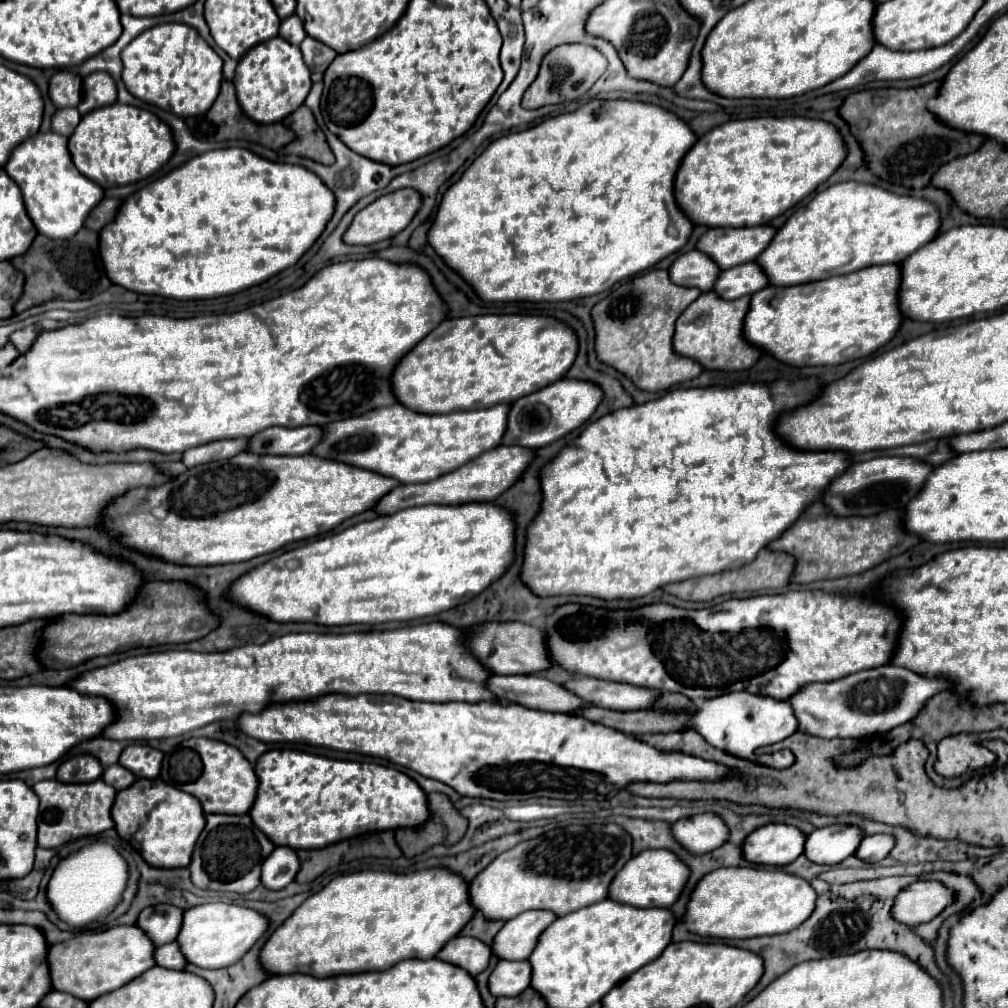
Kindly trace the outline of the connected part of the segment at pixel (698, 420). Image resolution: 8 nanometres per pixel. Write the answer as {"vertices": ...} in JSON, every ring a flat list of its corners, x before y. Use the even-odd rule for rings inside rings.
{"vertices":[[814,378,798,382,740,384,736,388,686,388,686,390,680,388,668,392,666,396,654,402,650,400,646,404,622,408,598,418,596,422,586,426,578,438,566,444,554,460,542,466,538,474,542,502,538,514,534,516,534,520,526,530,524,562,520,568,522,584,528,586,540,598,574,594,574,596,592,596,600,600,636,600,670,582,718,574,722,570,734,570,752,562,770,540,778,538,778,534,782,534,786,526,792,526,798,520,798,514,802,514,802,510,808,504,816,502,824,494,826,486,850,466,850,456,844,452,798,452,786,446,774,434,774,422,778,414,798,404,812,402,818,396,818,392,820,386]]}

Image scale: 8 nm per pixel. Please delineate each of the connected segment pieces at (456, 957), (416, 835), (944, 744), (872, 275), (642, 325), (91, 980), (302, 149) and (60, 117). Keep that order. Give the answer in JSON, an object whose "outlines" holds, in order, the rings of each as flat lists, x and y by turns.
{"outlines":[[[456,936,450,942,446,942,446,946,436,954,438,960,442,962,450,962,462,970,466,970,470,976,480,974,490,960,492,952,490,946,476,940,476,938,464,938,464,936]],[[428,794,430,818,422,828,416,830,396,830,396,842,406,858,414,858,436,844,452,846,462,840,468,822,452,806,450,798,444,794]],[[956,734,942,738,938,744,938,758,934,762,934,770,944,778,958,778,968,770,979,770,982,767,982,758,988,752,986,748,978,746,972,734]],[[884,264,790,288,768,286,750,300,744,338,772,358,796,368,834,366,866,358,884,346,902,324,898,310,894,310,898,270,900,266,896,264]],[[650,270,636,276,624,286,614,288,604,300,592,308,596,330,596,356,618,372,630,376,634,386,646,392,668,390,674,384,688,382,702,372,702,366,690,358,682,358,672,350,672,334,676,318,700,296,698,288,684,288,670,282,666,270]],[[114,926,104,932,78,934,66,942,52,944,46,954,52,990,72,994,80,1000,94,1000,154,966,154,944,138,926]],[[300,106,292,114,290,126,296,132,296,140,282,150,284,156,294,154,294,156,302,156,302,158,310,158,314,162,320,162,324,166,330,166,334,162,334,154,324,138,324,132,316,124,310,108]],[[60,108,52,116,52,130,62,136,70,136,74,132,74,126,78,126,78,122,80,114,76,108]]]}

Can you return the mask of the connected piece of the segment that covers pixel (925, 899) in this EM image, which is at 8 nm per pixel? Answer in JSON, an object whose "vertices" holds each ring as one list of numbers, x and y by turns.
{"vertices":[[918,880,906,886,894,898,892,918,906,926,918,926,938,916,952,900,954,900,954,894,944,884,934,880,930,882]]}

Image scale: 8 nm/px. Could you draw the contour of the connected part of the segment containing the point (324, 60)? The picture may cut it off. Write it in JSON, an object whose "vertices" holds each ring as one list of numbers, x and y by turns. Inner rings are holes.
{"vertices":[[310,36,300,44,300,50,304,54,304,62,310,68,310,72,324,72,326,66,336,56,336,50,332,50,330,46,326,46,326,44,310,38]]}

